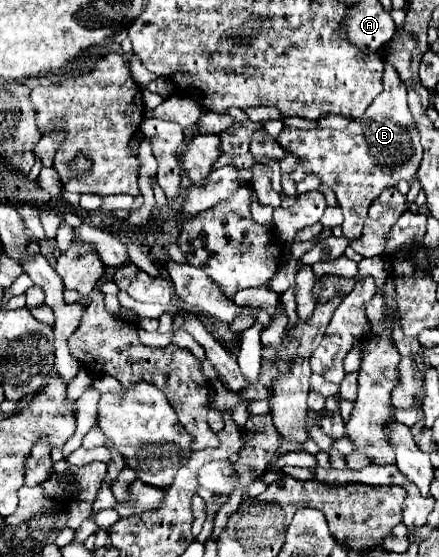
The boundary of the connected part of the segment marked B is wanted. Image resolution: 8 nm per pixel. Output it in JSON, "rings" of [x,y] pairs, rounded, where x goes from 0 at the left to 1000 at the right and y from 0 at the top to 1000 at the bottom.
{"rings":[[[877,117],[872,156],[877,160],[841,189],[841,196],[827,203],[827,210],[809,214],[781,235],[768,235],[768,232],[686,235],[686,232],[667,228],[647,228],[640,246],[631,250],[645,264],[654,264],[663,275],[672,275],[681,282],[677,303],[667,311],[667,325],[681,329],[681,325],[695,321],[699,311],[713,307],[718,314],[727,314],[731,329],[740,329],[759,339],[759,346],[763,346],[768,361],[777,364],[786,386],[813,390],[813,400],[831,397],[841,368],[850,364],[850,357],[859,357],[868,350],[872,339],[900,336],[909,325],[945,325],[950,303],[954,303],[954,293],[959,293],[959,282],[964,282],[954,239],[950,239],[950,228],[941,224],[941,210],[936,210],[932,192],[927,192],[927,160],[923,160],[923,149],[913,145],[913,138],[904,138],[904,124],[895,124],[895,117]]]}

